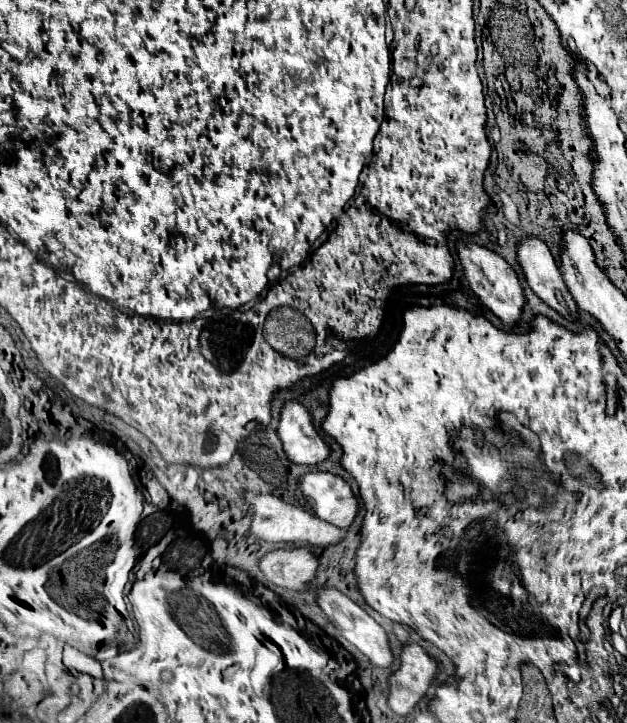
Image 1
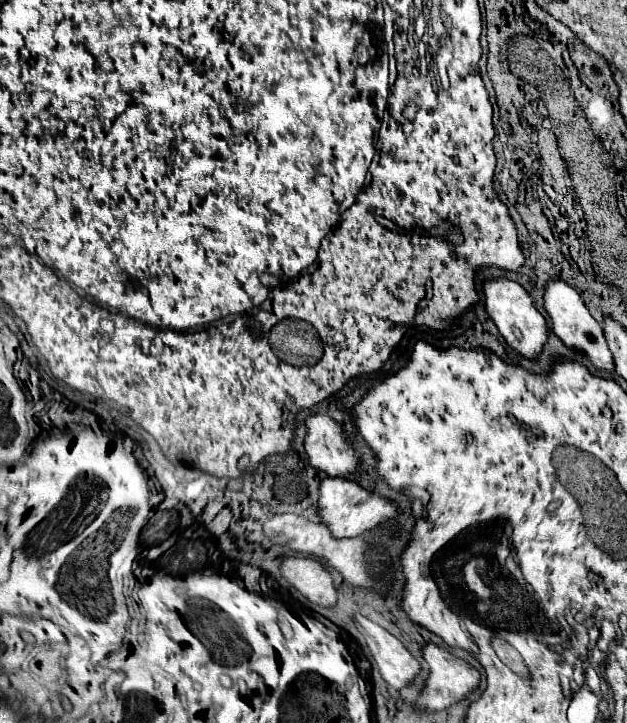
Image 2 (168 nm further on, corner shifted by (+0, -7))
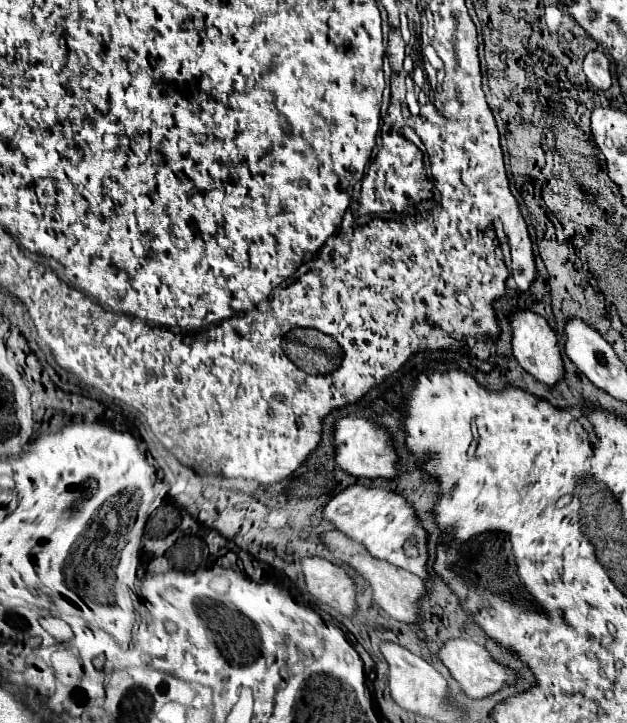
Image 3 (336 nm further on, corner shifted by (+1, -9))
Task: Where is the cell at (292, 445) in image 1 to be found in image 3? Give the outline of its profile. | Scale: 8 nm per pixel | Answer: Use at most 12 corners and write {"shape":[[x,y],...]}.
{"shape":[[366,417],[334,423],[334,459],[360,477],[398,475],[390,435]]}

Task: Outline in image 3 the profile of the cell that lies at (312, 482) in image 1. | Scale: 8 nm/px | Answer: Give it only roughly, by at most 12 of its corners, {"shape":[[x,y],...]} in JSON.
{"shape":[[350,485],[324,519],[426,579],[426,531],[388,489]]}

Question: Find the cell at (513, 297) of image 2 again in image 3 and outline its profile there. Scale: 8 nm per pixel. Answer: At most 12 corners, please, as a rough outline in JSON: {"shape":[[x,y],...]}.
{"shape":[[508,315],[516,361],[544,385],[564,375],[558,337],[542,315]]}

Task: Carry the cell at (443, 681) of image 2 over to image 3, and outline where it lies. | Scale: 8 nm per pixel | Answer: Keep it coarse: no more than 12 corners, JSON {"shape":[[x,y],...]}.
{"shape":[[444,643],[438,659],[470,699],[514,679],[482,645]]}

